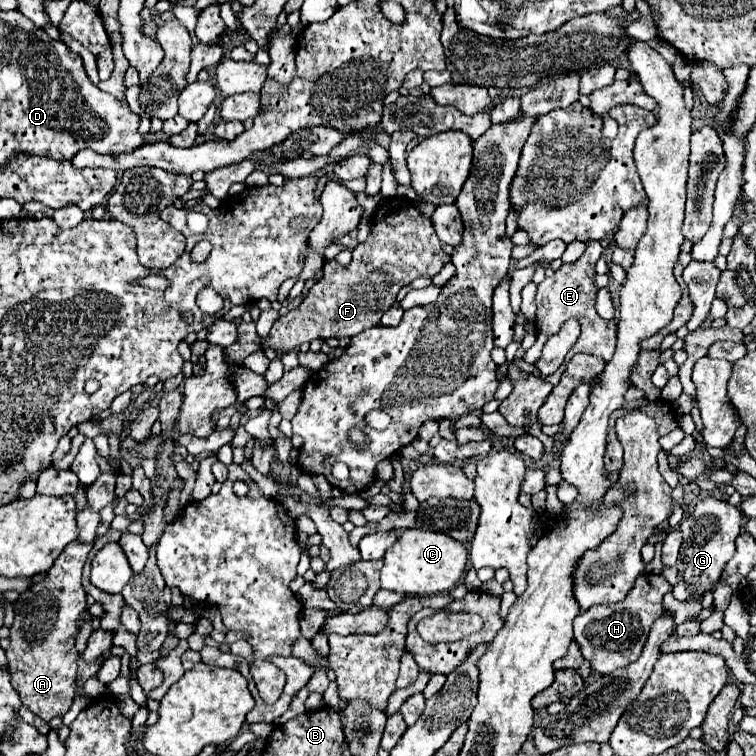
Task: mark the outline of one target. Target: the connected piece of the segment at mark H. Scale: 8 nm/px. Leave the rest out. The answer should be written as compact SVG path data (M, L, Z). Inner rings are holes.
M643 573L643 577L635 581L631 593L627 593L627 597L621 603L597 605L597 607L587 609L585 613L579 613L579 617L575 617L573 621L575 641L579 643L583 657L591 661L591 667L597 673L607 675L639 659L651 625L665 613L663 595L669 591L671 591L671 585L667 583L663 575Z

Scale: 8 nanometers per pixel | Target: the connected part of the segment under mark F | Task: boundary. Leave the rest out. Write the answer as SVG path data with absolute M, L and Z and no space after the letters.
M401 197L387 199L375 209L373 221L371 221L371 233L369 233L367 241L359 243L353 249L351 263L345 265L345 267L337 267L337 263L325 263L323 281L317 281L307 291L303 303L297 309L289 311L287 315L281 315L273 323L271 335L261 341L263 349L273 347L275 351L283 353L283 351L293 351L301 343L309 343L309 341L313 341L317 337L321 337L321 339L347 337L347 335L353 337L353 335L361 333L363 329L375 327L375 325L379 325L383 313L393 305L393 301L395 301L401 287L409 285L417 277L429 277L431 279L449 261L451 261L451 257L447 257L441 251L441 241L439 241L439 237L435 237L435 229L431 225L431 219L423 217L419 213L419 209L409 199L401 199Z

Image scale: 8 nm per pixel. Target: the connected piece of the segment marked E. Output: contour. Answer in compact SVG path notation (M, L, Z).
M589 241L585 253L575 261L575 263L563 263L561 269L553 273L553 277L545 277L537 285L537 321L535 321L535 331L537 331L537 341L547 341L551 335L559 333L563 323L567 319L577 319L581 323L581 337L573 345L573 349L567 353L565 363L579 351L603 357L609 361L615 351L615 319L605 321L599 317L595 309L595 299L597 299L597 287L595 287L595 263L601 257L601 245L599 241Z

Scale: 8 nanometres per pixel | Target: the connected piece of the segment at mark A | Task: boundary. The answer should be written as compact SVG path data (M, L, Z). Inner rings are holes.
M69 543L63 553L55 559L49 573L39 581L33 583L27 591L19 595L19 599L13 603L15 609L15 621L11 627L11 645L7 647L7 661L9 661L9 673L11 673L11 685L23 699L25 707L33 711L35 715L49 721L53 715L63 715L69 711L73 697L75 697L75 675L77 675L77 659L79 653L75 649L75 635L77 617L87 609L85 603L85 591L81 585L81 571L85 565L85 559L89 555L93 545L87 543Z

